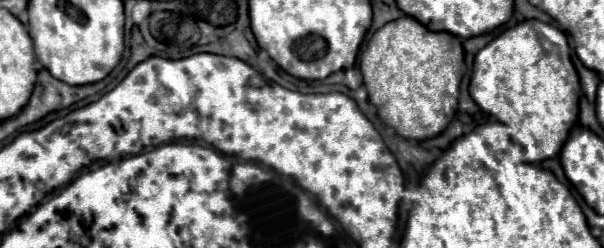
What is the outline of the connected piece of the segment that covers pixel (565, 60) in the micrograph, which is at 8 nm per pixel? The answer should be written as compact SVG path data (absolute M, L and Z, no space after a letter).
M524 20L514 28L504 30L476 54L474 74L470 80L470 96L484 112L492 114L496 120L510 126L511 142L518 144L512 146L518 147L512 147L508 152L520 155L518 163L536 164L556 156L566 142L572 124L579 122L576 118L579 112L581 86L569 52L566 34L561 29L539 20Z

